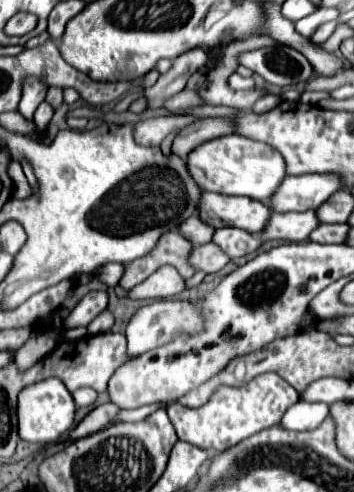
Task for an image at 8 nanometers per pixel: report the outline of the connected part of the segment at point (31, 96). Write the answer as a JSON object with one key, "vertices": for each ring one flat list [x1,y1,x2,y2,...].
{"vertices":[[38,78,26,80,24,88,28,88,28,90,24,90,24,98,22,98,22,102,20,102,20,114,22,114,26,120,32,120,36,108,44,102,44,96,46,96,46,90,48,90,48,88,46,88]]}

